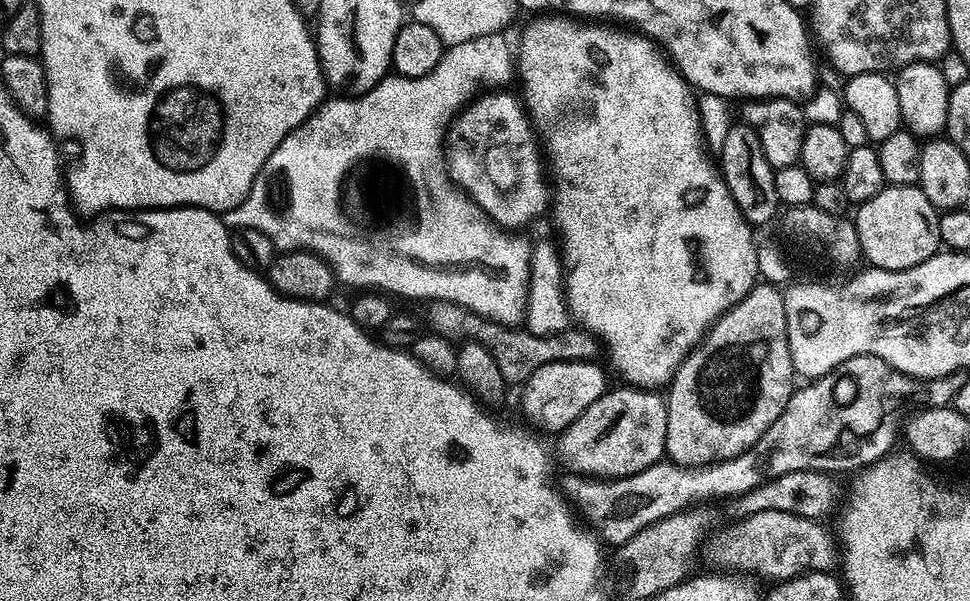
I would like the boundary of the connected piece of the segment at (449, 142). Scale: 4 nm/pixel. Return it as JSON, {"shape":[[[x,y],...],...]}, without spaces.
{"shape":[[[496,90],[481,95],[456,117],[446,133],[446,163],[448,175],[456,187],[463,188],[491,220],[505,230],[520,230],[523,224],[530,223],[535,216],[543,212],[545,215],[550,204],[550,188],[542,171],[542,154],[528,122],[528,115],[521,101],[515,95],[507,96],[506,93],[504,90]]]}

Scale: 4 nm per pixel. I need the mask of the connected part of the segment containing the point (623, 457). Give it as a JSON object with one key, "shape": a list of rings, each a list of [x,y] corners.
{"shape":[[[620,387],[624,388],[603,392],[598,402],[590,402],[572,425],[559,433],[560,456],[566,467],[573,468],[573,473],[591,478],[633,476],[665,459],[668,413],[665,397],[656,390]]]}

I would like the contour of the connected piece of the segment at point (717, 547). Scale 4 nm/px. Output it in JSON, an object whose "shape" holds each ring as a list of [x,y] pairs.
{"shape":[[[762,510],[762,514],[736,520],[729,528],[722,529],[708,544],[708,560],[720,567],[717,569],[732,574],[753,572],[756,576],[772,580],[768,582],[793,580],[805,572],[828,572],[831,564],[837,563],[838,548],[833,537],[832,540],[828,537],[824,526],[823,523],[794,514]]]}

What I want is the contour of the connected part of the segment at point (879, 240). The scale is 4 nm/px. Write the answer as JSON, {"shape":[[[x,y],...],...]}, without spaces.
{"shape":[[[885,186],[866,203],[855,209],[854,223],[863,259],[873,268],[906,270],[926,262],[941,251],[938,210],[918,186],[897,188]]]}

